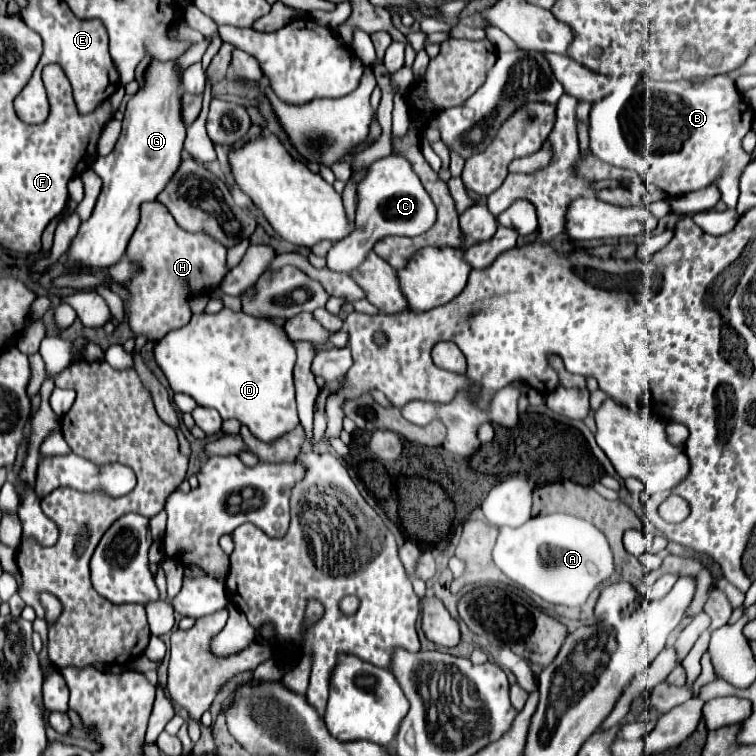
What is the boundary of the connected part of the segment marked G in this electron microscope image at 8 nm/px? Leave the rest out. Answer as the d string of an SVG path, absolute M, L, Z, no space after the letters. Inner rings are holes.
M151 60L137 94L127 102L123 132L115 150L111 156L97 158L93 164L95 174L103 180L103 188L91 218L81 224L67 250L65 270L69 274L101 272L115 266L123 258L129 238L139 222L139 204L155 200L175 174L185 142L179 90L181 76L175 72L175 60Z

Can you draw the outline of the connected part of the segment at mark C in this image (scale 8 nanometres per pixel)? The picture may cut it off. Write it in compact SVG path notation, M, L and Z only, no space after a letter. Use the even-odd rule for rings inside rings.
M387 156L371 164L365 180L359 184L359 200L357 200L357 218L355 222L359 228L347 236L347 240L339 240L339 244L333 244L327 252L327 266L337 272L349 272L357 268L367 252L371 252L373 244L385 236L397 234L397 236L419 236L425 230L429 230L435 224L435 206L421 186L417 174L413 172L411 164L399 156Z

